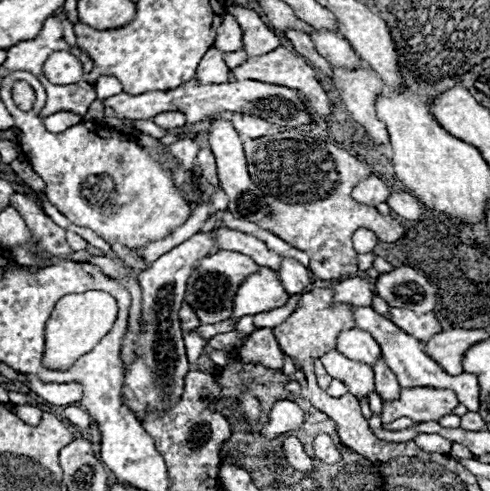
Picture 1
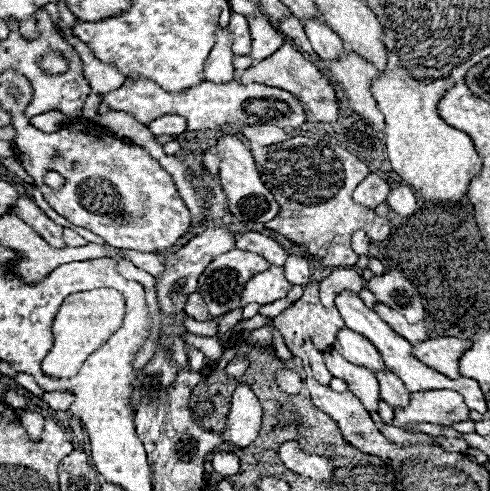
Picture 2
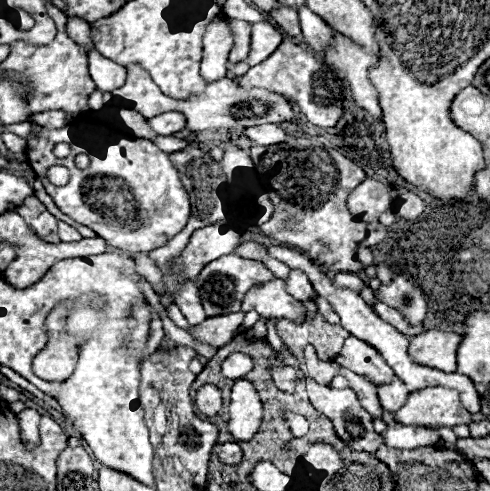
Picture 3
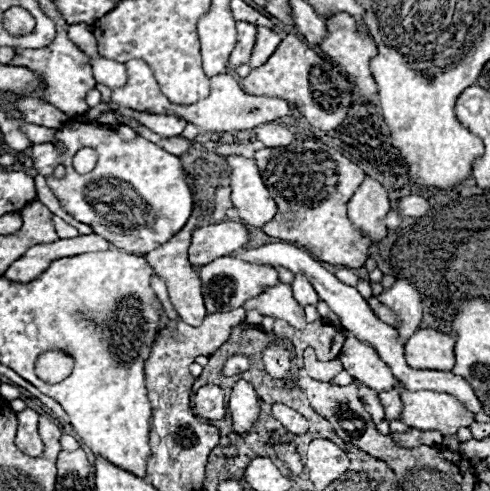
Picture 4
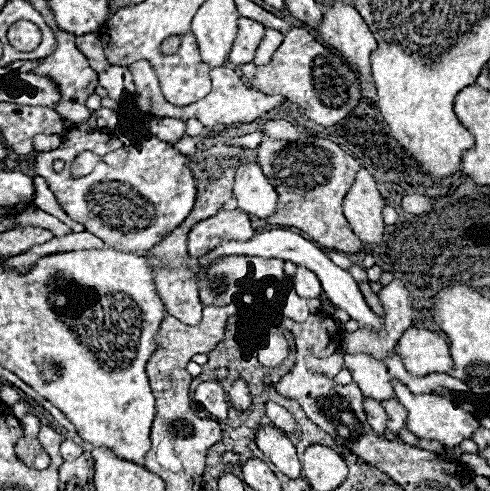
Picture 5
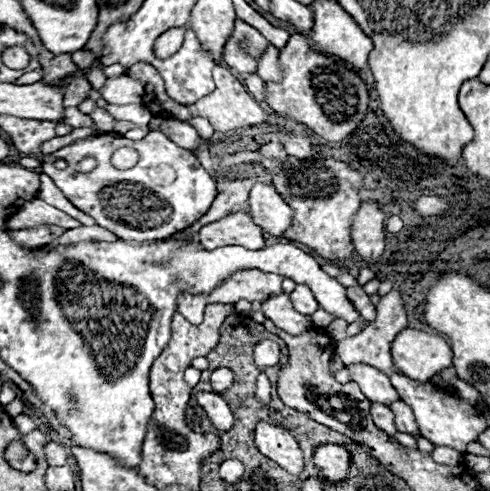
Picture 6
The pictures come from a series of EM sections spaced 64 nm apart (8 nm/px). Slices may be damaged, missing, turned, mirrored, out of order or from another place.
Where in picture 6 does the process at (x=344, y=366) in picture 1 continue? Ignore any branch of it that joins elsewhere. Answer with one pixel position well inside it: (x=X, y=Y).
(x=383, y=416)

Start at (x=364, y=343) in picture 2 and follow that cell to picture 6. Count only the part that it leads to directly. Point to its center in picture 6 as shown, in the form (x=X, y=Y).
(x=376, y=387)

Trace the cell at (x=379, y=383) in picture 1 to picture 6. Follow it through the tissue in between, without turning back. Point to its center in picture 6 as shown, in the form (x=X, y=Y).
(x=406, y=422)

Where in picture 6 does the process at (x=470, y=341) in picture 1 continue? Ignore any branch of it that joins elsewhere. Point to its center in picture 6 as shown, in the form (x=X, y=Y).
(x=416, y=354)

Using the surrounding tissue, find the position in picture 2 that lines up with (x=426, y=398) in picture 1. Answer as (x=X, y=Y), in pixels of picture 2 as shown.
(x=434, y=401)

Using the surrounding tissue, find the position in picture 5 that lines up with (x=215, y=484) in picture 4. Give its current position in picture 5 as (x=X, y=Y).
(x=216, y=477)

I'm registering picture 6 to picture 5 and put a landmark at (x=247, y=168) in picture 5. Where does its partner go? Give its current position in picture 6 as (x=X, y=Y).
(x=258, y=180)

